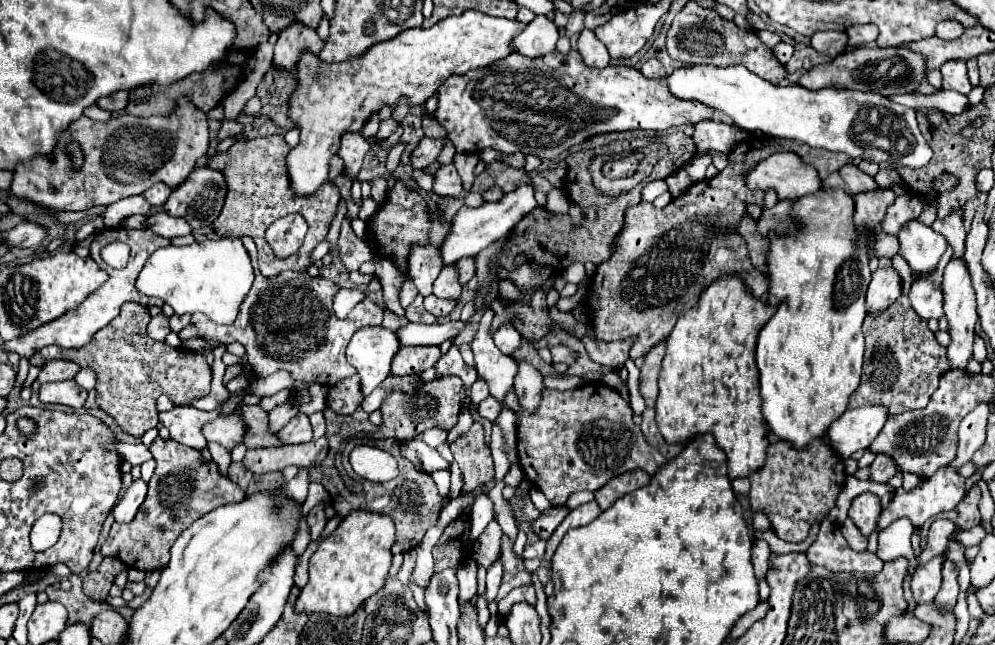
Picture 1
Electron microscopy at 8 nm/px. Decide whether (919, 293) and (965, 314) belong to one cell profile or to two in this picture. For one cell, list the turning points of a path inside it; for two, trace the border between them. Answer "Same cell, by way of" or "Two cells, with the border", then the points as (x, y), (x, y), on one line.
Two cells, with the border (945, 316), (943, 309), (942, 290), (943, 273), (946, 269), (946, 266), (950, 263), (950, 260), (952, 258)

